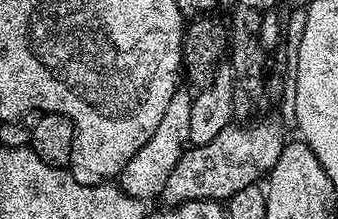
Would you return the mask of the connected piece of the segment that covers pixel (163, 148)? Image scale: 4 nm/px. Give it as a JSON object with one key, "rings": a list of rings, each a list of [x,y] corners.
{"rings":[[[178,89],[166,105],[166,113],[162,113],[162,121],[158,121],[158,129],[154,129],[150,141],[126,161],[126,165],[120,171],[118,176],[118,186],[120,190],[125,191],[130,197],[141,201],[149,201],[155,195],[159,196],[164,190],[166,177],[174,169],[180,158],[184,156],[186,148],[190,144],[190,109],[192,108],[193,96],[187,95],[184,89]]]}

